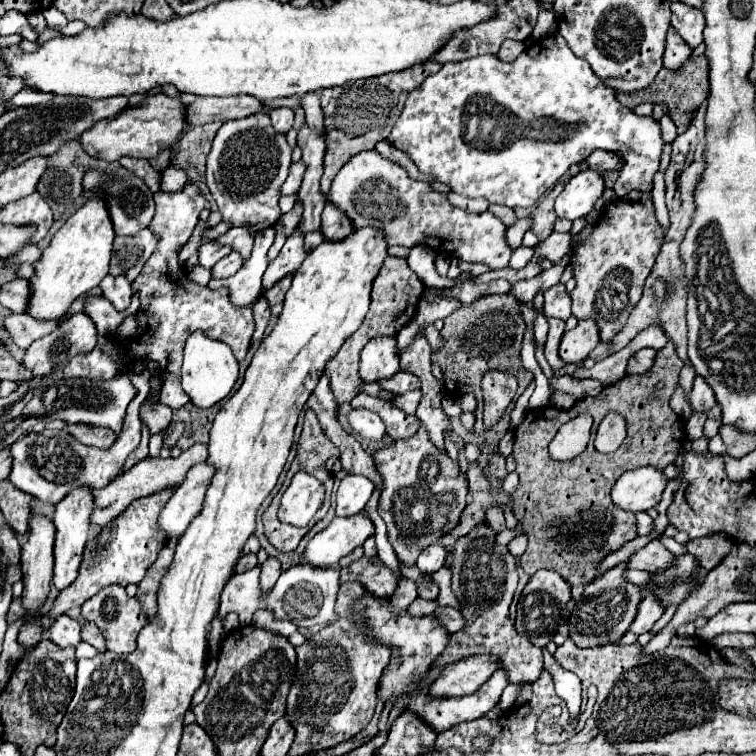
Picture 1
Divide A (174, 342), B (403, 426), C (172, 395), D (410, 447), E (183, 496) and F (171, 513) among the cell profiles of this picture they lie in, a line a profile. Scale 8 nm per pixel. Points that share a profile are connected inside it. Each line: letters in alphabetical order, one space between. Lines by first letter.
A C
B
D
E F

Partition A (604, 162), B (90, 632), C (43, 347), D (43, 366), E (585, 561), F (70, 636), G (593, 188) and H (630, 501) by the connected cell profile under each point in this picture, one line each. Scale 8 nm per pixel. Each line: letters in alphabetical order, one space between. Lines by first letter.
A
B
C D
E
F
G
H

